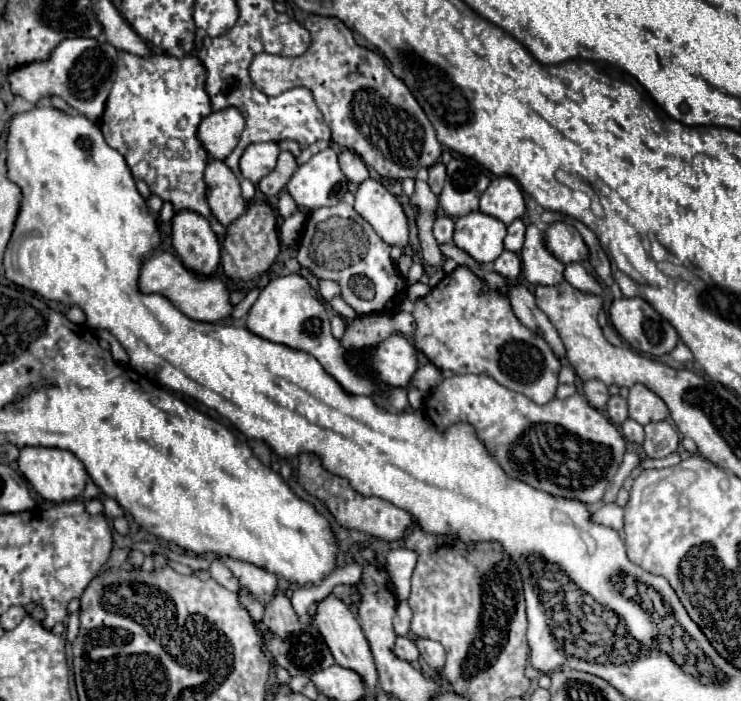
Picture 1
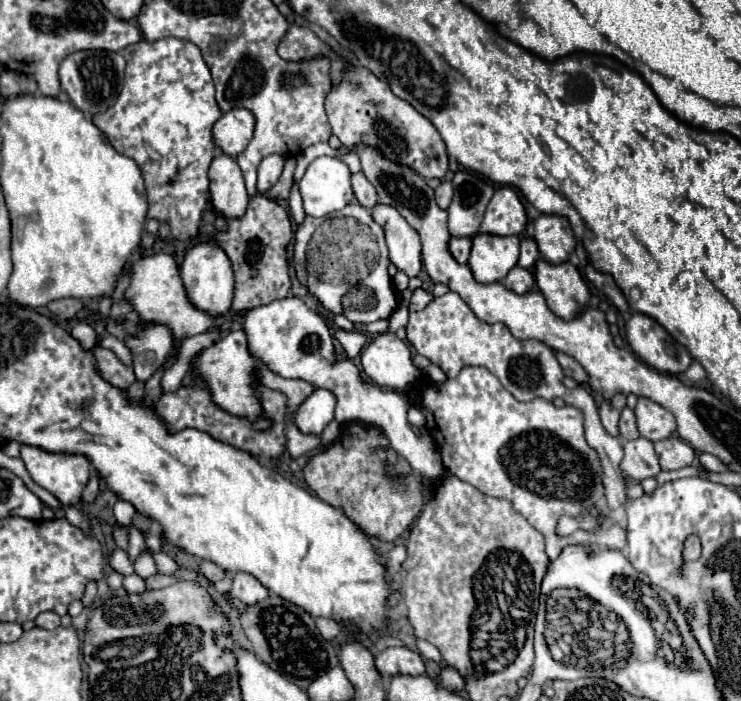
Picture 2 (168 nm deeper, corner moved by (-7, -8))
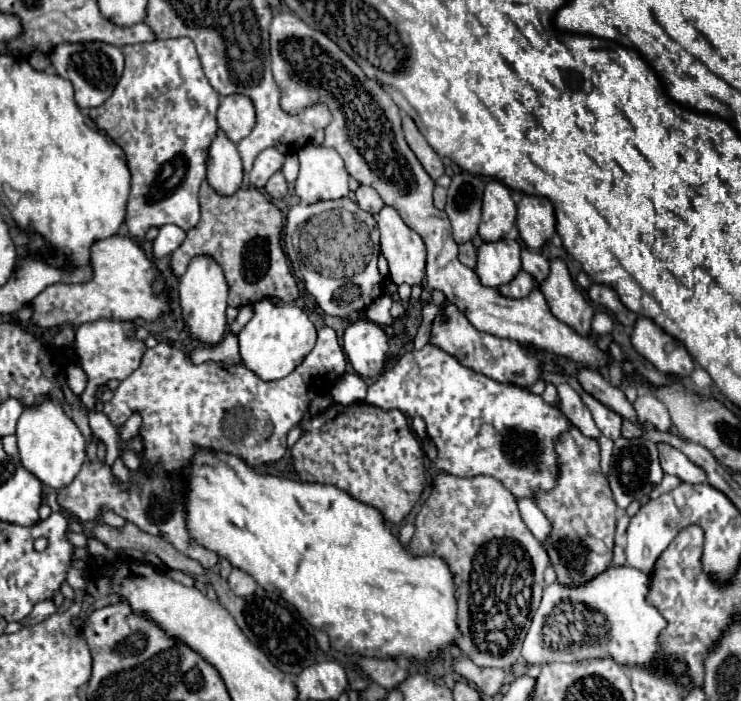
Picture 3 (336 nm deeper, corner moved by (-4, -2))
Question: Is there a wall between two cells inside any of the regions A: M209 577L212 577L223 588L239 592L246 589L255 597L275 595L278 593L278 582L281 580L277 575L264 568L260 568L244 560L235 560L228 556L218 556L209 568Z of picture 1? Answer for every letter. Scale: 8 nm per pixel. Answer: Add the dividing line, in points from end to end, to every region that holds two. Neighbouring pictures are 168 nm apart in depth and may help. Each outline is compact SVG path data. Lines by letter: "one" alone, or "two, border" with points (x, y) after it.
A: two, border (217, 558), (231, 573), (243, 588)

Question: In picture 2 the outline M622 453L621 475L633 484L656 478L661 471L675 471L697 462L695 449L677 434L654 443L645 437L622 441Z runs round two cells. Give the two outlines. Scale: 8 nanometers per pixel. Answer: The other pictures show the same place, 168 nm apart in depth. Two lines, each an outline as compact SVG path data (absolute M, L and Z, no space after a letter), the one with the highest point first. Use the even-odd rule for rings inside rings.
M677 434L665 440L654 442L654 450L660 462L661 471L675 471L692 466L697 462L697 453Z
M645 437L622 441L621 475L630 483L641 484L646 478L656 478L661 473L654 443Z

